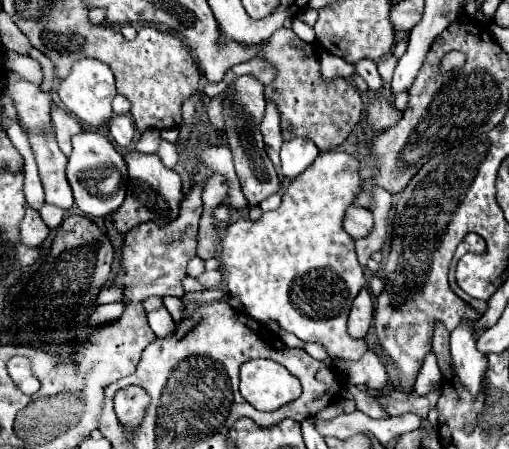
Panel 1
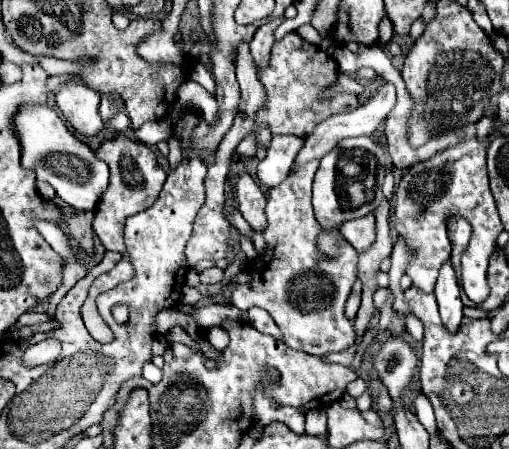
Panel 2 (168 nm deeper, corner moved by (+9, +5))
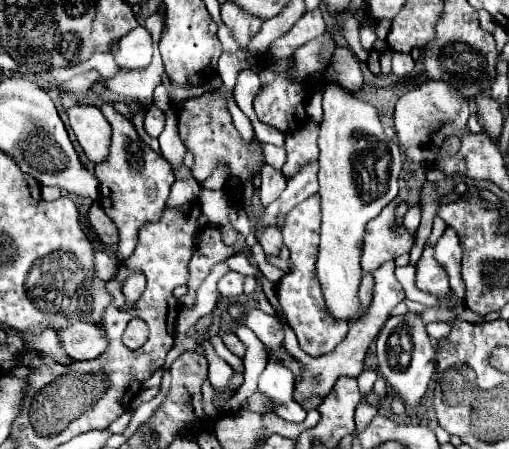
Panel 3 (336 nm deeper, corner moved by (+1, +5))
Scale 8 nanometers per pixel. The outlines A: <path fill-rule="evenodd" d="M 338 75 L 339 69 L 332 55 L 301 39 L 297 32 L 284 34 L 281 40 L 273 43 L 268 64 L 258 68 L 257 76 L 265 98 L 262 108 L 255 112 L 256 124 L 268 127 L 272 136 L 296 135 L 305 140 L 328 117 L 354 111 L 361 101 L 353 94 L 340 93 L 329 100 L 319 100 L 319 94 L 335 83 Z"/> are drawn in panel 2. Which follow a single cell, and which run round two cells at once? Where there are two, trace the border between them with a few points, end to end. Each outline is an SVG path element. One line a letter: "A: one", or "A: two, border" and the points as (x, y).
A: one

